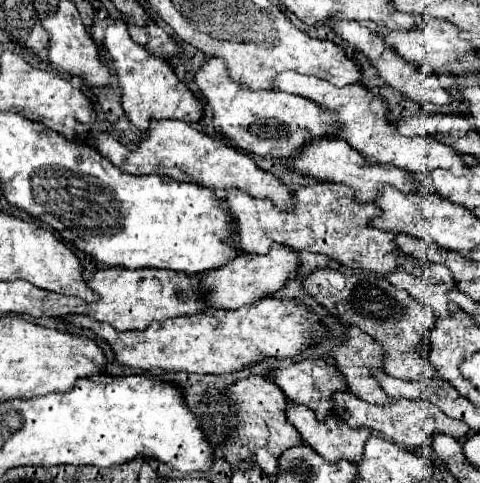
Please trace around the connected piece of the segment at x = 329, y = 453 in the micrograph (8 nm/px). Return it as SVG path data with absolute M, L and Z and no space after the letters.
M290 404L288 412L286 412L290 424L296 426L296 430L300 432L300 436L304 438L306 444L310 444L322 458L326 460L348 460L352 464L358 464L364 456L364 444L368 442L372 430L370 428L350 428L342 418L338 416L328 416L326 422L318 422L314 412L308 408L308 406L296 406L296 404Z

